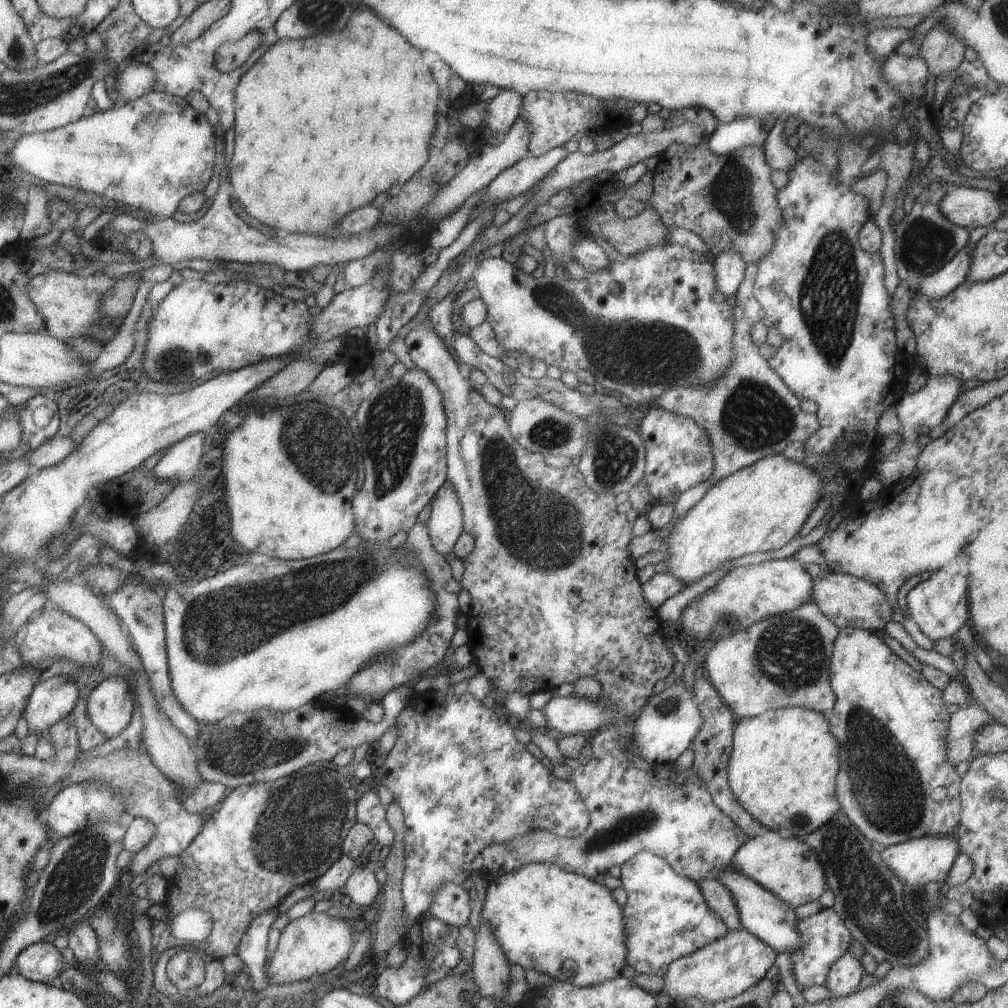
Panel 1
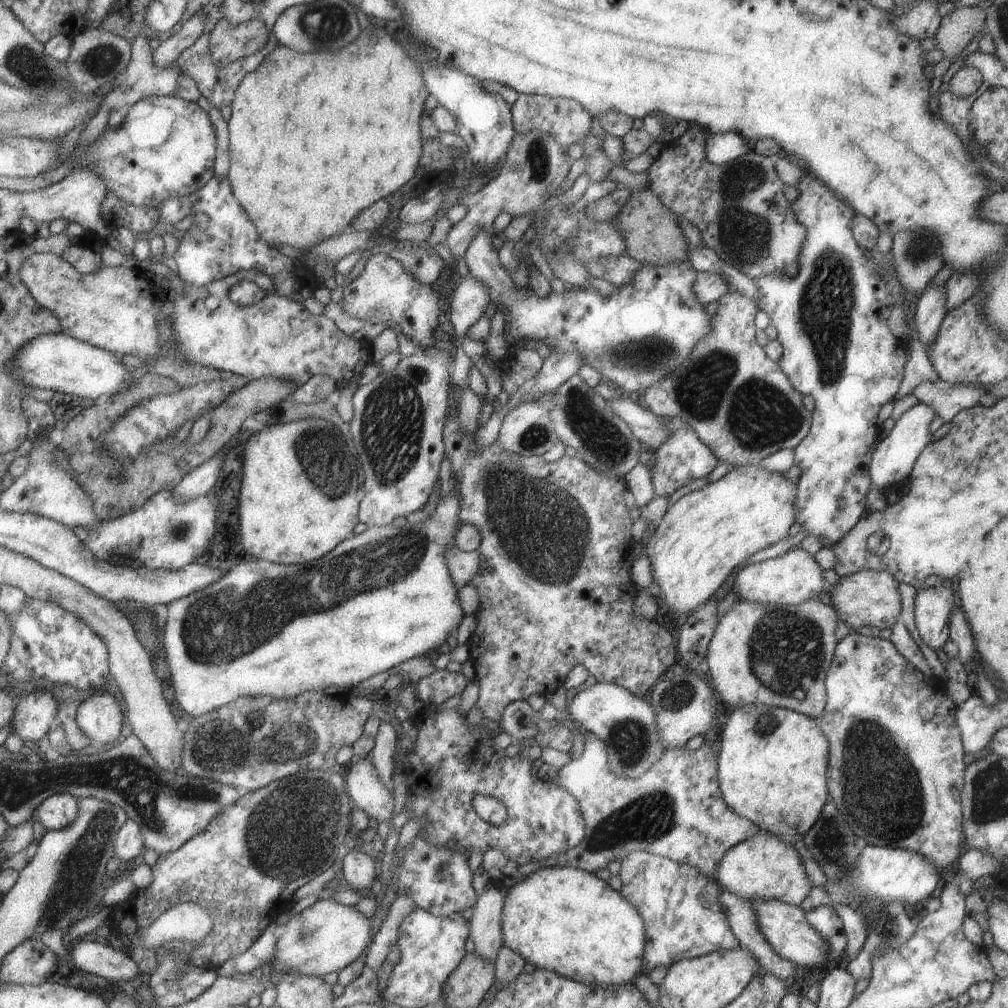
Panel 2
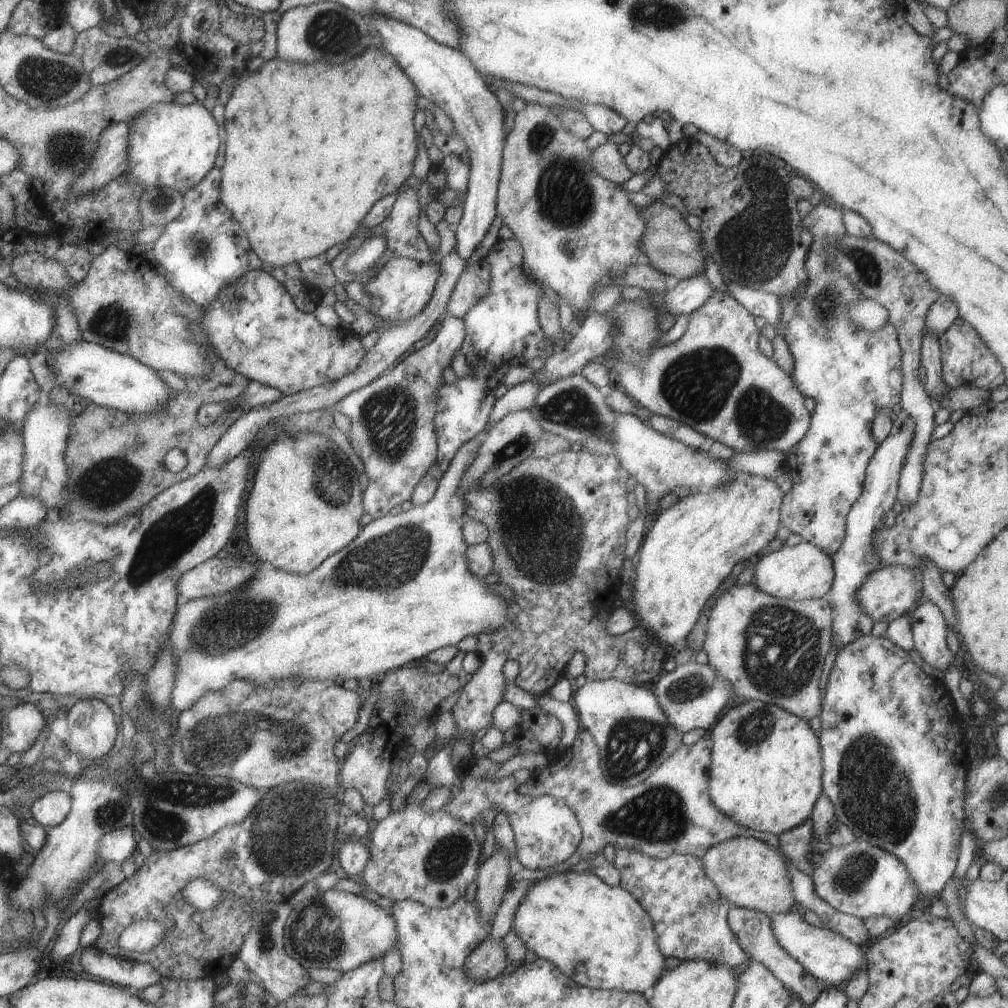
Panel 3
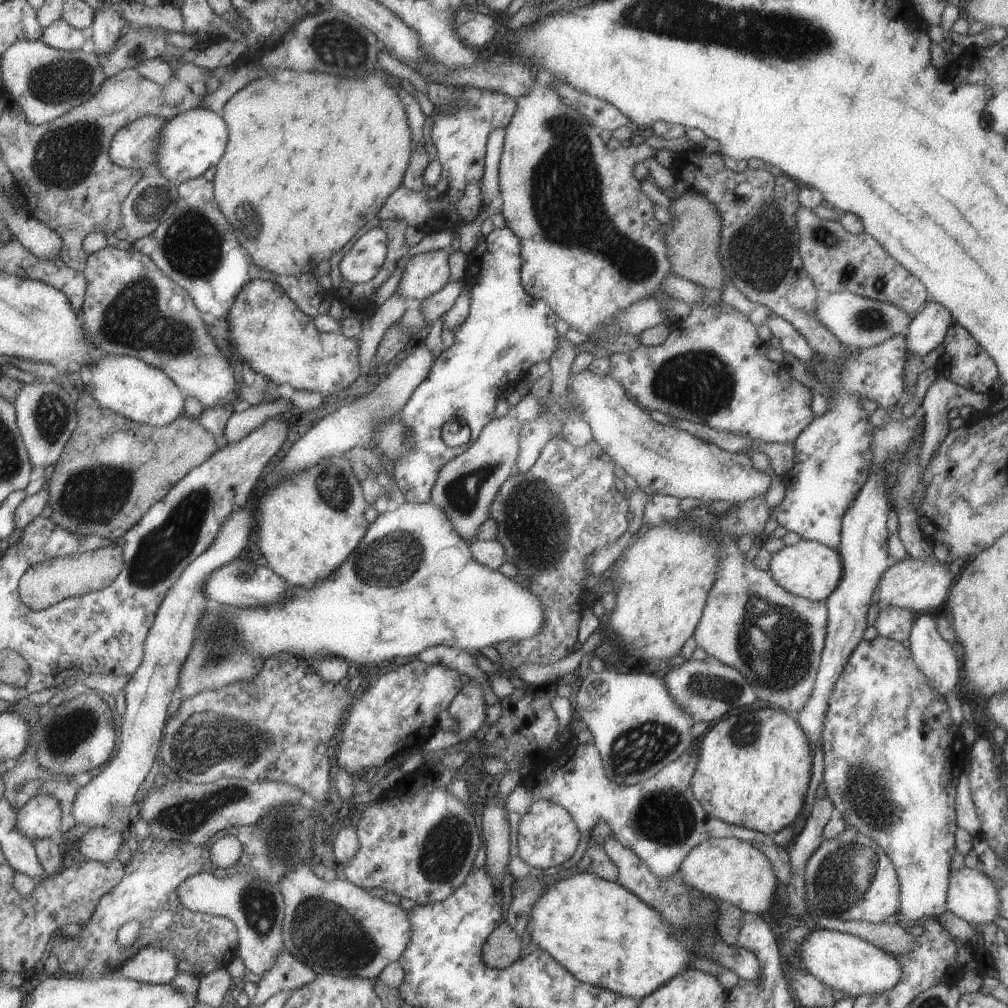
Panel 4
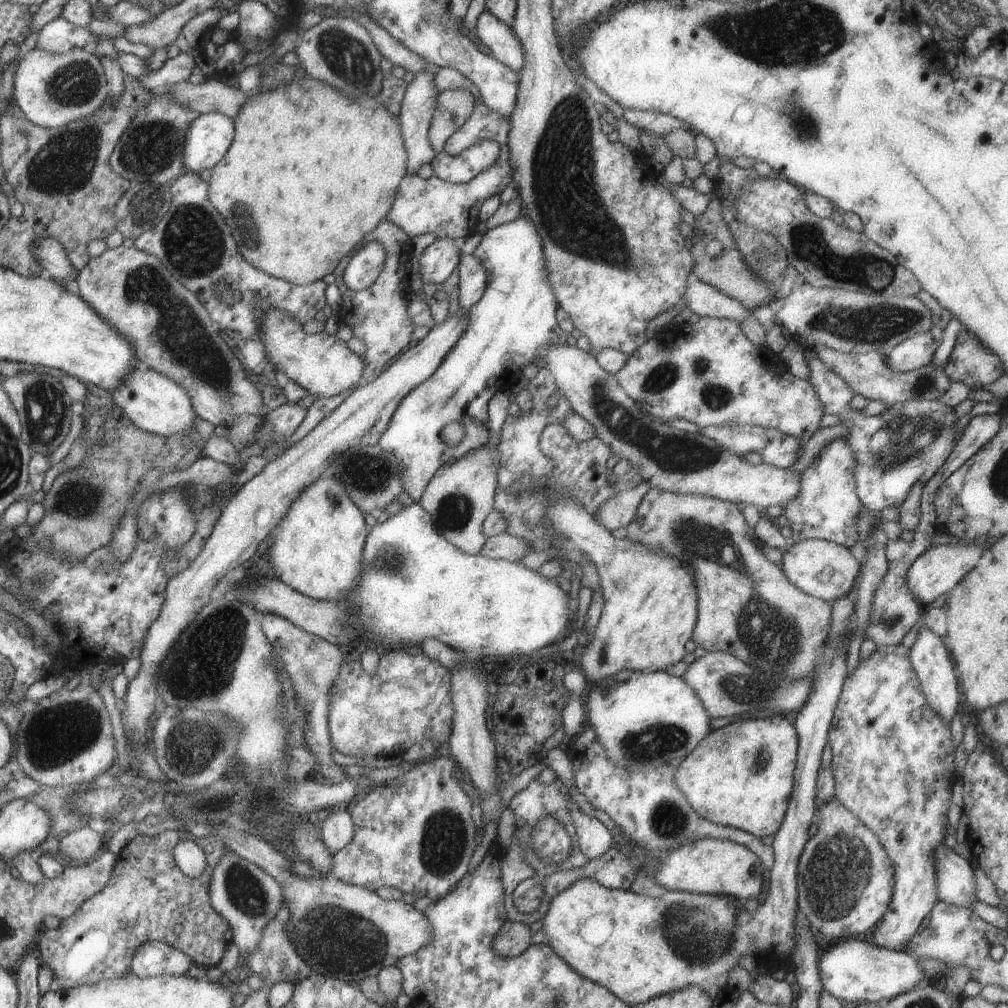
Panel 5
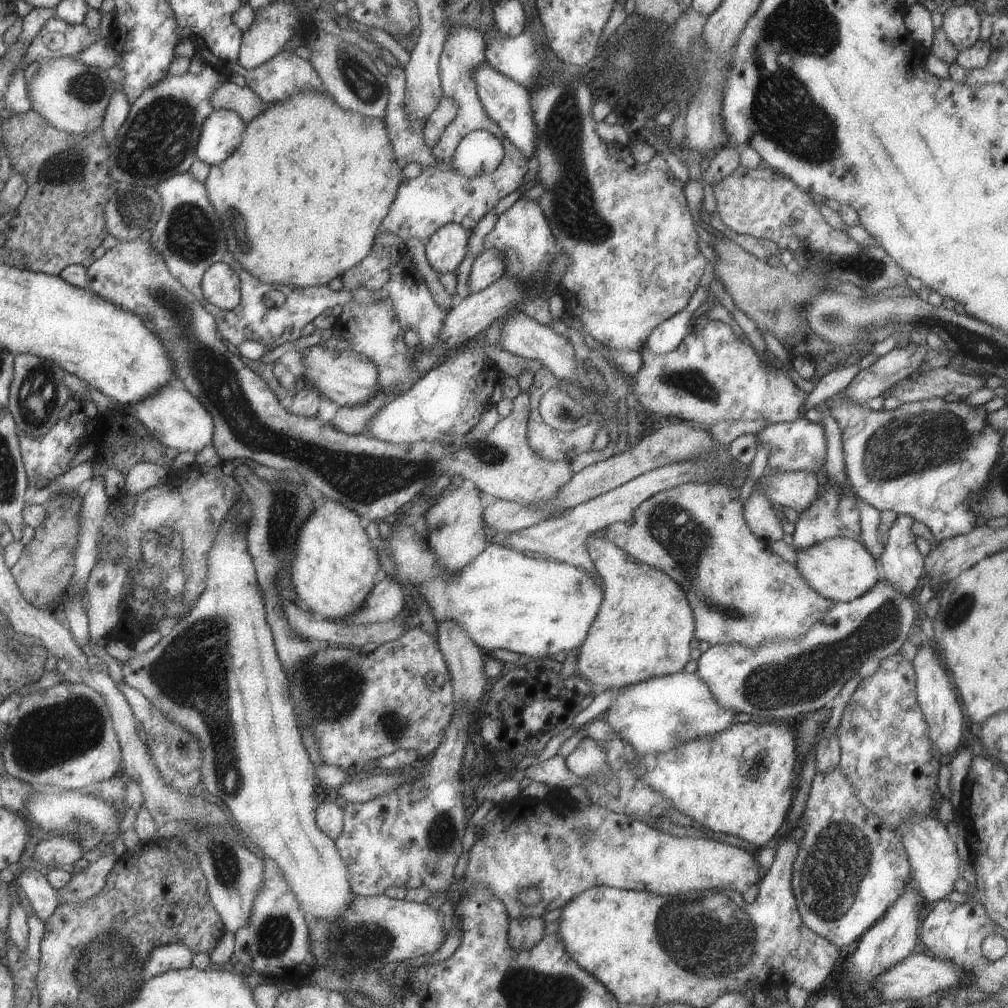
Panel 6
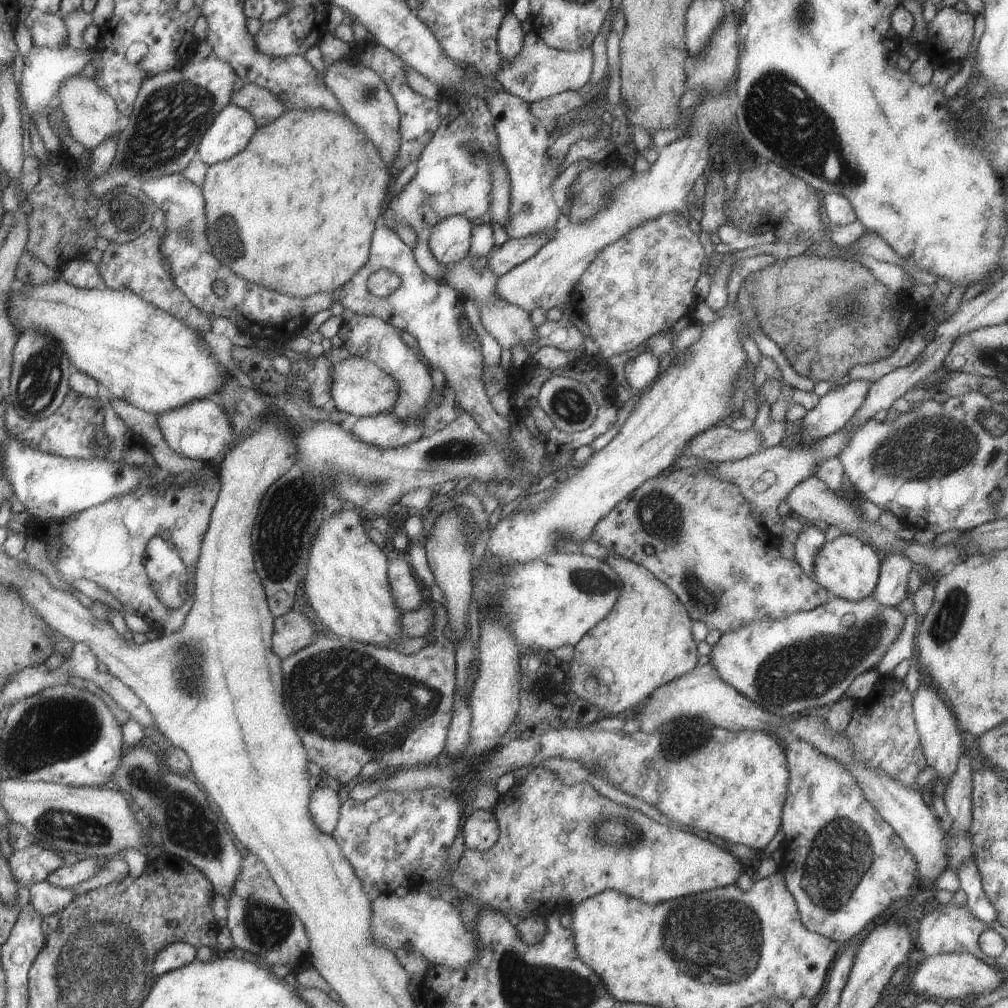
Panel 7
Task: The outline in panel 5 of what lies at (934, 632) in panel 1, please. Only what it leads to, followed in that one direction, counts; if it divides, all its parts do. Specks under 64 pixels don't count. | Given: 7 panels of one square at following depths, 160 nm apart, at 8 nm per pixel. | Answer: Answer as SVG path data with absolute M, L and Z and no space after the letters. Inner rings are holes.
M922 625L916 639L909 649L911 668L915 671L920 689L925 695L927 704L948 723L956 713L961 699L961 692L957 690L957 677L954 673L954 664L948 648L943 644L942 637L931 632L929 627Z

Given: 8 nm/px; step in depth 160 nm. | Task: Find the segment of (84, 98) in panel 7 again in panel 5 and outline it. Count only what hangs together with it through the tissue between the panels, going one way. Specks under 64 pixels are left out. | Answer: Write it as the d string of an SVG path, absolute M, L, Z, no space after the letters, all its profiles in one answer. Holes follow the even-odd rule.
M34 47L23 54L13 70L11 100L31 124L50 129L66 122L83 118L99 110L103 99L108 96L108 86L100 60L95 54L74 48L66 53L52 53Z

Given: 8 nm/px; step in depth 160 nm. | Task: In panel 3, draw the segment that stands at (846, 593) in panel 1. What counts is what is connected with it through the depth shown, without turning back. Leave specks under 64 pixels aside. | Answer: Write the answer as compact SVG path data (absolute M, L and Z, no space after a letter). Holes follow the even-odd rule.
M883 565L863 580L863 584L855 592L855 600L859 602L859 608L873 620L873 623L881 621L889 624L891 620L911 612L925 599L921 587L920 578L915 578L915 572L909 570L907 566Z

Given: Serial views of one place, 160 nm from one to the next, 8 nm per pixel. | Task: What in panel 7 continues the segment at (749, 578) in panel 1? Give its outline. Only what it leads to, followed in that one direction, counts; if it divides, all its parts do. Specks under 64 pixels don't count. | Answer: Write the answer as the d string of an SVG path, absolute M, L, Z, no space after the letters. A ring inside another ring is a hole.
M839 535L825 541L817 551L812 564L812 579L831 597L855 602L872 594L878 581L880 559L881 554L871 544L853 535Z

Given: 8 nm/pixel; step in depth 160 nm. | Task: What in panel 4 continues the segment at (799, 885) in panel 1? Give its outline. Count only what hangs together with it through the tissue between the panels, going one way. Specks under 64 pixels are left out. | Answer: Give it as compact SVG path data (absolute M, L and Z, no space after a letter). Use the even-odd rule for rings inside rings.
M723 837L706 840L694 846L680 862L682 879L707 896L721 898L740 908L744 913L761 915L771 910L777 877L768 858L750 842Z

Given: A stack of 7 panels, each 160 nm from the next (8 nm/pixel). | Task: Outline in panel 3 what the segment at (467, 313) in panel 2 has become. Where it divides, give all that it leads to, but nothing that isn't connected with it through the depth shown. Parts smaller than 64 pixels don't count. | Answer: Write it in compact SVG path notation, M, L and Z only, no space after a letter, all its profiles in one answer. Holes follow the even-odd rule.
M480 259L476 264L467 264L455 282L446 305L448 315L463 318L467 310L477 304L489 292L489 266Z

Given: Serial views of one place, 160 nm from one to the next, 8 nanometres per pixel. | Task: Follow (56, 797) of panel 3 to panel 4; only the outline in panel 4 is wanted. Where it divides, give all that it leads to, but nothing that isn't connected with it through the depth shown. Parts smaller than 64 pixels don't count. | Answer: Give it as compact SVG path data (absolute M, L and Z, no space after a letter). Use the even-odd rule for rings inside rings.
M38 794L30 798L21 808L16 808L16 825L31 842L34 838L55 838L59 834L61 816L59 801L55 799L53 794Z

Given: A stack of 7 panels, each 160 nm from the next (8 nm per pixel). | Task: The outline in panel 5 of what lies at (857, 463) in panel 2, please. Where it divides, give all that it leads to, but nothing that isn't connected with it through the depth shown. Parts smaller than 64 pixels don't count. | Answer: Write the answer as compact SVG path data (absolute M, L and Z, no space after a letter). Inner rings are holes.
M838 437L819 450L808 468L797 473L800 478L798 495L779 505L791 529L794 542L823 539L851 548L859 541L856 516L865 508L855 492L854 466L853 451L849 443L844 437Z

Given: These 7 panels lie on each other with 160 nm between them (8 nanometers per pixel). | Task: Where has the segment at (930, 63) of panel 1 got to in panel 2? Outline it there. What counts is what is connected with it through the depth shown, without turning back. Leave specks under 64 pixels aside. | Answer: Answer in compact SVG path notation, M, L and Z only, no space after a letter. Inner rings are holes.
M978 6L953 8L941 18L932 37L934 47L943 52L943 58L955 58L979 32L984 32L985 9Z

